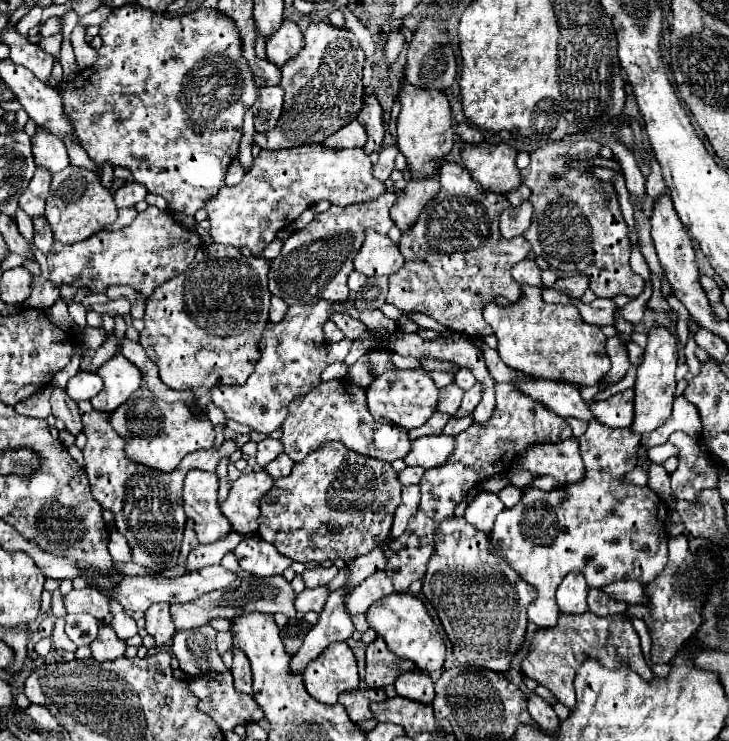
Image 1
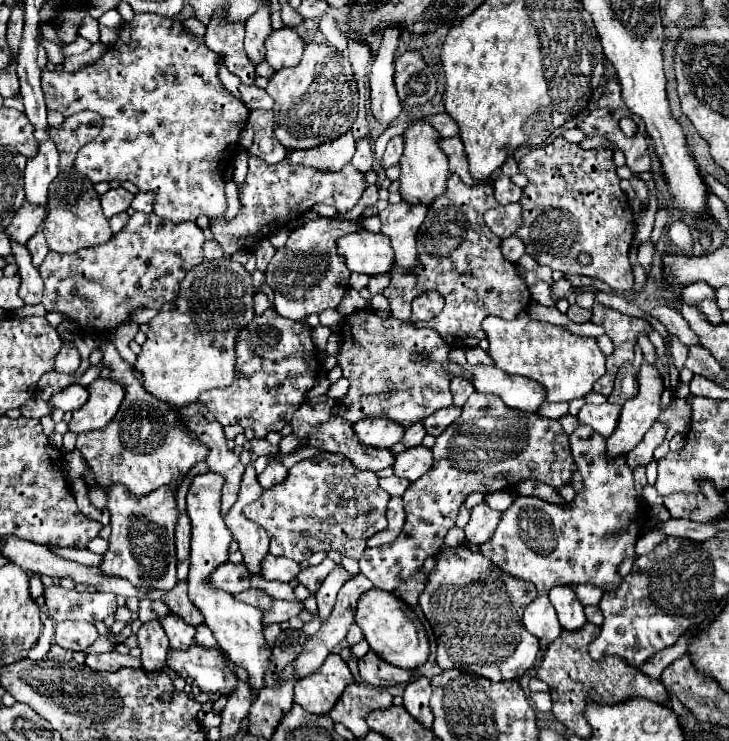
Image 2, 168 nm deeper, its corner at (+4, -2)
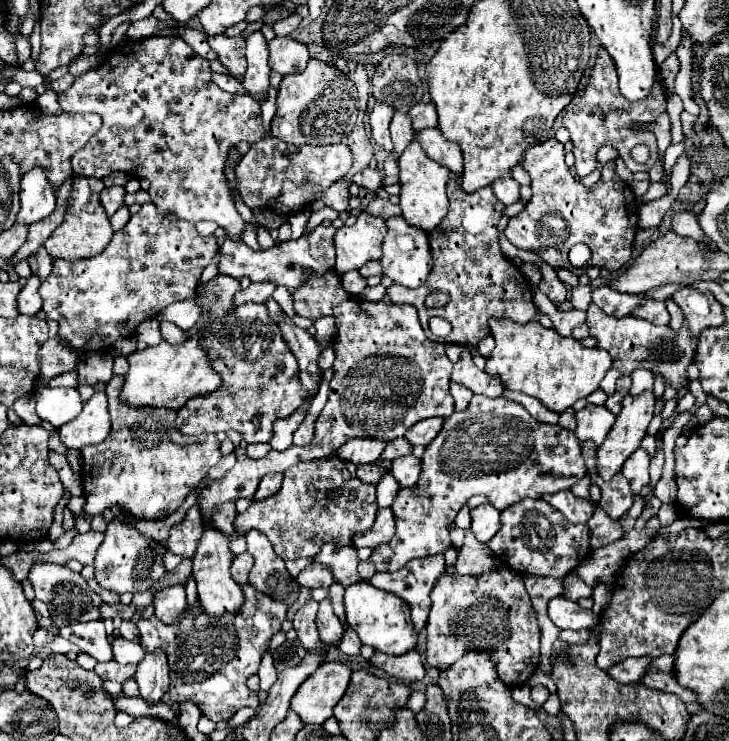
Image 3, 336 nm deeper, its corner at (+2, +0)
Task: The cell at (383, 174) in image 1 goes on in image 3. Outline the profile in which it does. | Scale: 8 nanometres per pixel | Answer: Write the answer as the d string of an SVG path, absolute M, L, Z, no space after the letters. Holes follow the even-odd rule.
M396 111L390 123L390 133L392 133L392 143L394 143L394 157L398 157L406 145L414 139L414 129L412 129L412 119L404 111Z

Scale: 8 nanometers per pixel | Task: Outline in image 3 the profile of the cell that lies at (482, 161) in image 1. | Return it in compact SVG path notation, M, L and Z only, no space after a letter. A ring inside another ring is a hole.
M422 129L416 133L416 139L430 159L448 167L456 175L462 173L462 151L460 147L456 147L456 143L446 141L440 129Z

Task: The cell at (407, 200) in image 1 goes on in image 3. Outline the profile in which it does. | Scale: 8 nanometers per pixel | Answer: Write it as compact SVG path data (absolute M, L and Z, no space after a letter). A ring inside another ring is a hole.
M390 217L386 221L388 235L384 237L382 245L382 273L390 277L394 283L404 285L404 287L420 287L428 279L428 273L432 269L432 255L430 255L430 245L428 237L422 229L416 229L404 221L404 217Z

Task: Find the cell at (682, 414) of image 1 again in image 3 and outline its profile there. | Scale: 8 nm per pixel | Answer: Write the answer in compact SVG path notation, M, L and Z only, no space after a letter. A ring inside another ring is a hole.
M636 449L636 453L632 453L632 457L628 457L628 461L624 463L624 469L622 469L622 475L630 481L632 493L640 493L640 489L644 485L648 485L648 481L650 481L648 469L650 469L650 455L644 449Z

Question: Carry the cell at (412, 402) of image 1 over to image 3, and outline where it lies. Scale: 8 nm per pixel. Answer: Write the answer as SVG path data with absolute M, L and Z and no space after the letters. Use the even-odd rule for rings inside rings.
M350 439L346 445L342 445L336 453L336 457L344 463L354 463L354 465L364 465L364 463L374 463L384 449L382 441L376 439Z

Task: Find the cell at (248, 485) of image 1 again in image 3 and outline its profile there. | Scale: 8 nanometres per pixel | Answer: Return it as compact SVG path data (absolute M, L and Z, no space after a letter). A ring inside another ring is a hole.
M250 531L246 535L246 543L248 553L254 555L254 567L250 571L248 583L274 601L284 601L284 605L292 605L300 595L300 585L286 571L284 559L274 553L272 543L264 537L264 533Z

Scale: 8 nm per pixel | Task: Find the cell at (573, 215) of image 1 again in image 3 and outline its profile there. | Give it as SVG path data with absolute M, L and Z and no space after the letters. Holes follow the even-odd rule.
M548 139L526 151L522 167L532 177L530 187L534 195L524 211L510 219L504 231L512 245L536 253L554 269L572 269L568 251L576 243L586 243L590 247L592 257L588 265L598 265L600 269L616 273L628 263L632 241L638 231L638 205L632 189L616 175L614 163L602 167L602 177L594 187L584 187L572 177L564 163L564 145L556 139Z

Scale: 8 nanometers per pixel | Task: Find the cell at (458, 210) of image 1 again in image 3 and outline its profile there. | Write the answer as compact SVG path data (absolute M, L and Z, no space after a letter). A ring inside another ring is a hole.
M452 179L446 185L450 199L450 211L446 219L428 235L430 251L434 257L434 267L428 281L418 289L408 289L402 285L392 285L388 297L392 303L408 303L418 309L422 329L430 339L434 335L428 329L432 317L444 317L452 323L452 333L446 337L450 343L460 345L478 345L490 333L490 319L510 319L514 323L530 323L538 309L532 301L530 281L524 277L518 265L502 255L498 249L498 221L502 217L504 203L496 201L496 195L490 187L478 189L476 193L464 193L458 183ZM432 291L448 291L450 303L444 309L424 307L424 299Z

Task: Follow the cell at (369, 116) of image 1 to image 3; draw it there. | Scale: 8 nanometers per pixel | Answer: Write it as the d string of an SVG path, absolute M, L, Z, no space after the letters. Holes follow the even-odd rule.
M364 169L364 171L360 171L360 173L356 173L354 175L354 183L358 183L360 187L364 187L366 191L370 191L370 193L374 193L376 195L376 191L380 189L380 187L384 187L382 185L382 175L376 171L376 169Z

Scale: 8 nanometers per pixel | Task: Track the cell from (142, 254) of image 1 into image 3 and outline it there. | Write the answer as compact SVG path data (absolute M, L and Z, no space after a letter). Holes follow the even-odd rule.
M146 203L130 217L128 225L114 233L108 247L90 259L56 259L50 277L40 285L46 319L58 321L58 339L78 353L106 351L118 339L132 337L136 327L174 301L194 295L204 267L214 259L218 243L214 235L200 235L188 221L160 213Z

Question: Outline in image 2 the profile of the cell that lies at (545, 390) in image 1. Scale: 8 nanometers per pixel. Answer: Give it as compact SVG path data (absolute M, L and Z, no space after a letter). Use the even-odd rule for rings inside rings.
M452 349L450 359L464 367L466 379L474 385L478 393L498 395L508 407L526 413L536 413L540 405L546 401L546 391L542 391L542 387L538 387L538 383L534 383L532 379L520 375L508 375L498 367L486 367L486 365L472 367L466 363L462 349Z

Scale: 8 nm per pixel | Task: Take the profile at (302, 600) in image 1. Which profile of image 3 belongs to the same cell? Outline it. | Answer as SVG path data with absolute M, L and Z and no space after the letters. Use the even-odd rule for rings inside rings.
M244 583L244 609L240 613L228 613L228 617L218 617L212 621L200 603L186 607L180 621L164 625L156 615L150 619L138 619L140 645L146 653L162 649L168 657L170 667L170 693L168 701L176 709L180 703L194 703L198 711L218 721L228 721L242 707L258 707L258 695L248 689L246 679L258 673L260 659L268 649L272 635L280 631L282 621L286 619L286 605L272 601L264 593L252 589Z

